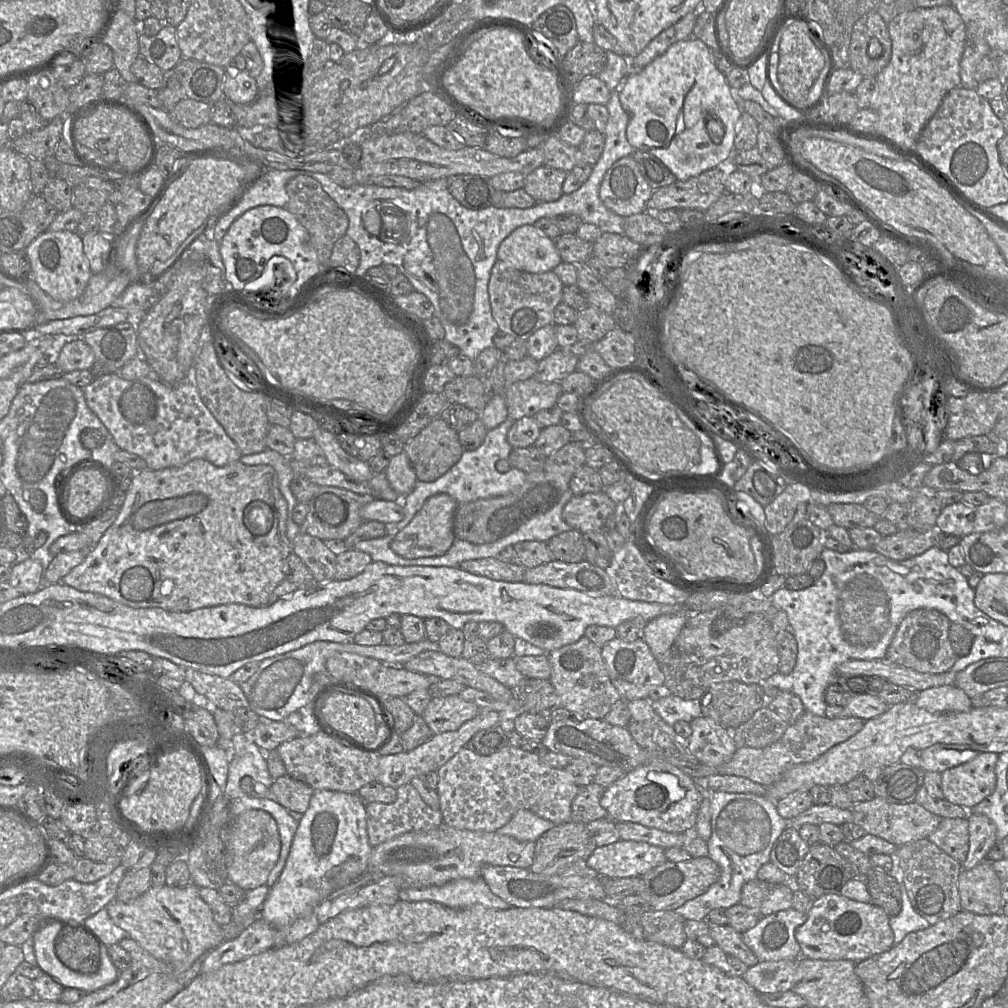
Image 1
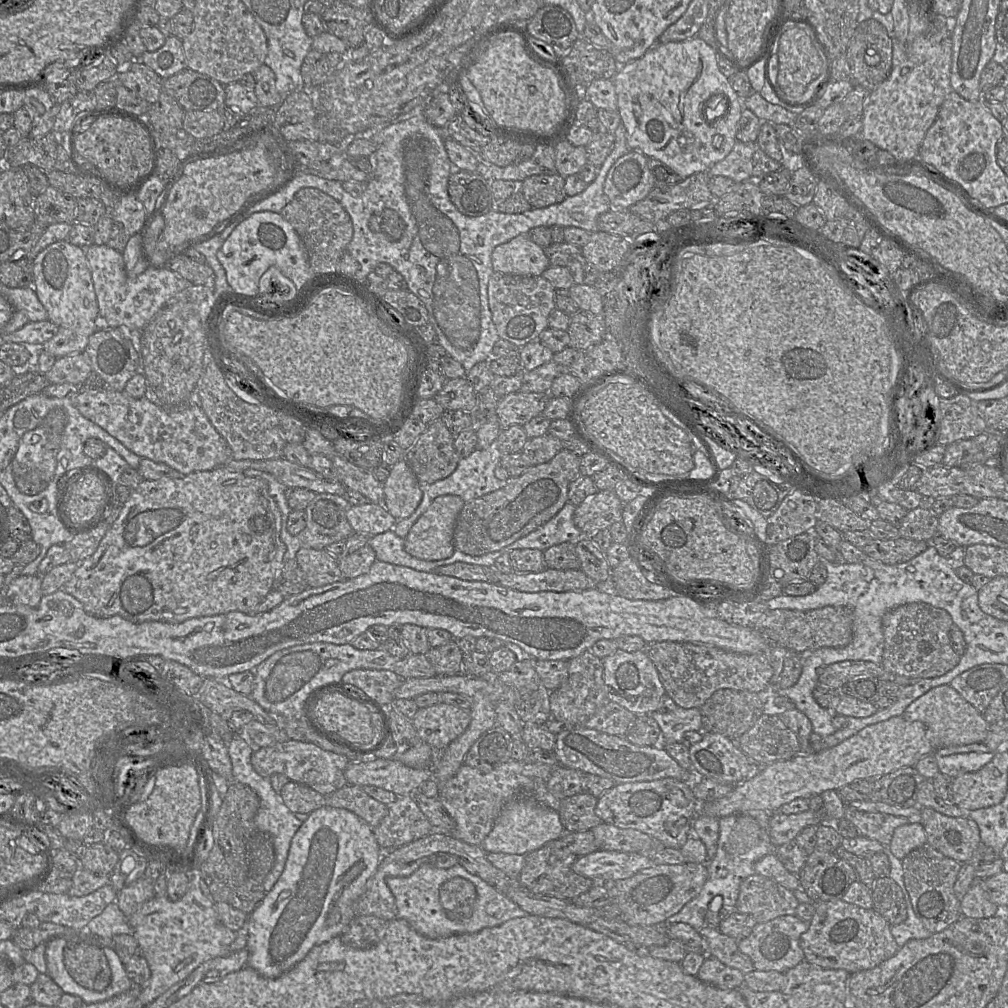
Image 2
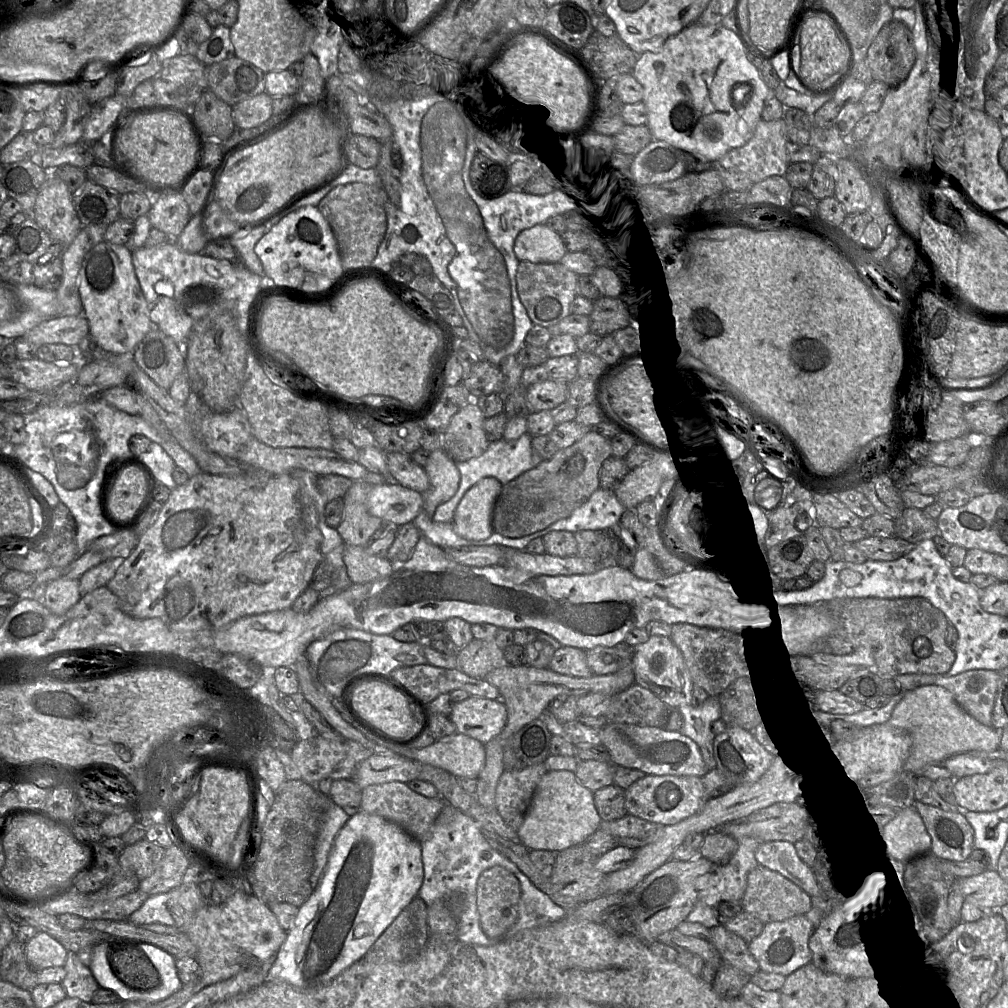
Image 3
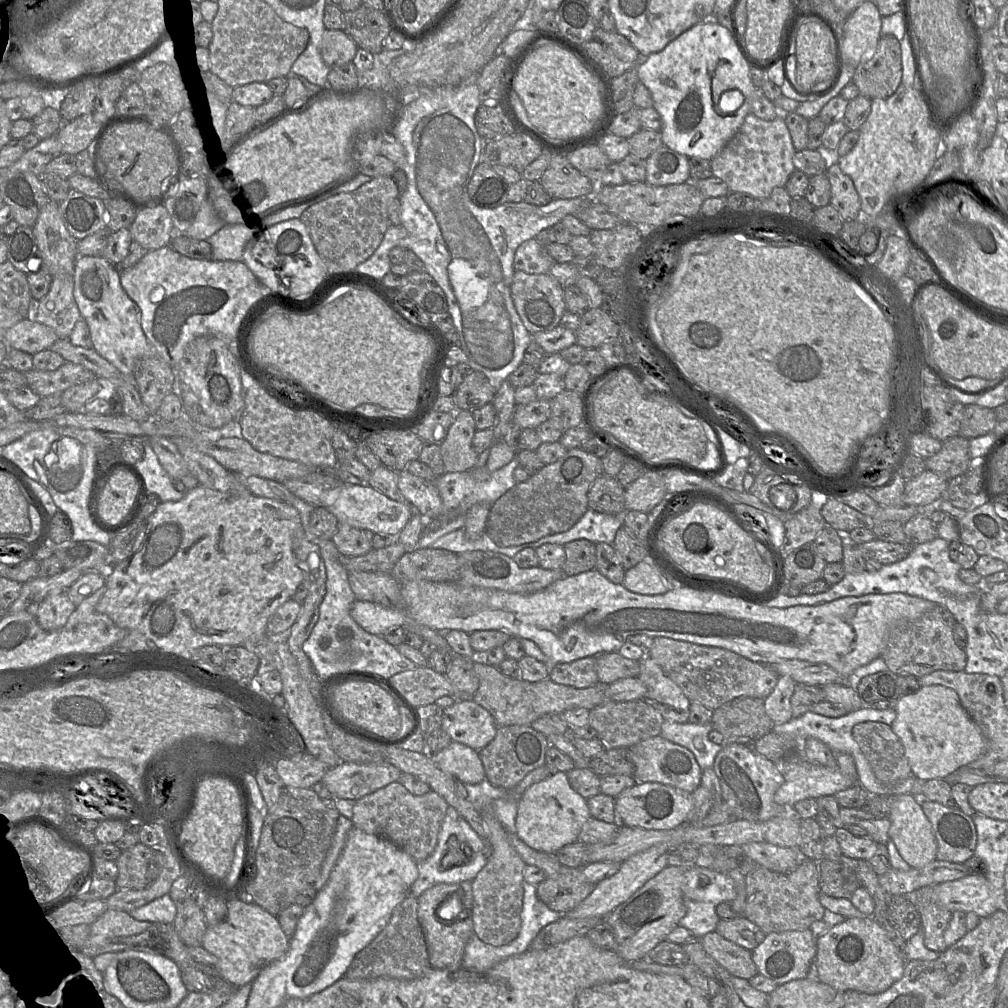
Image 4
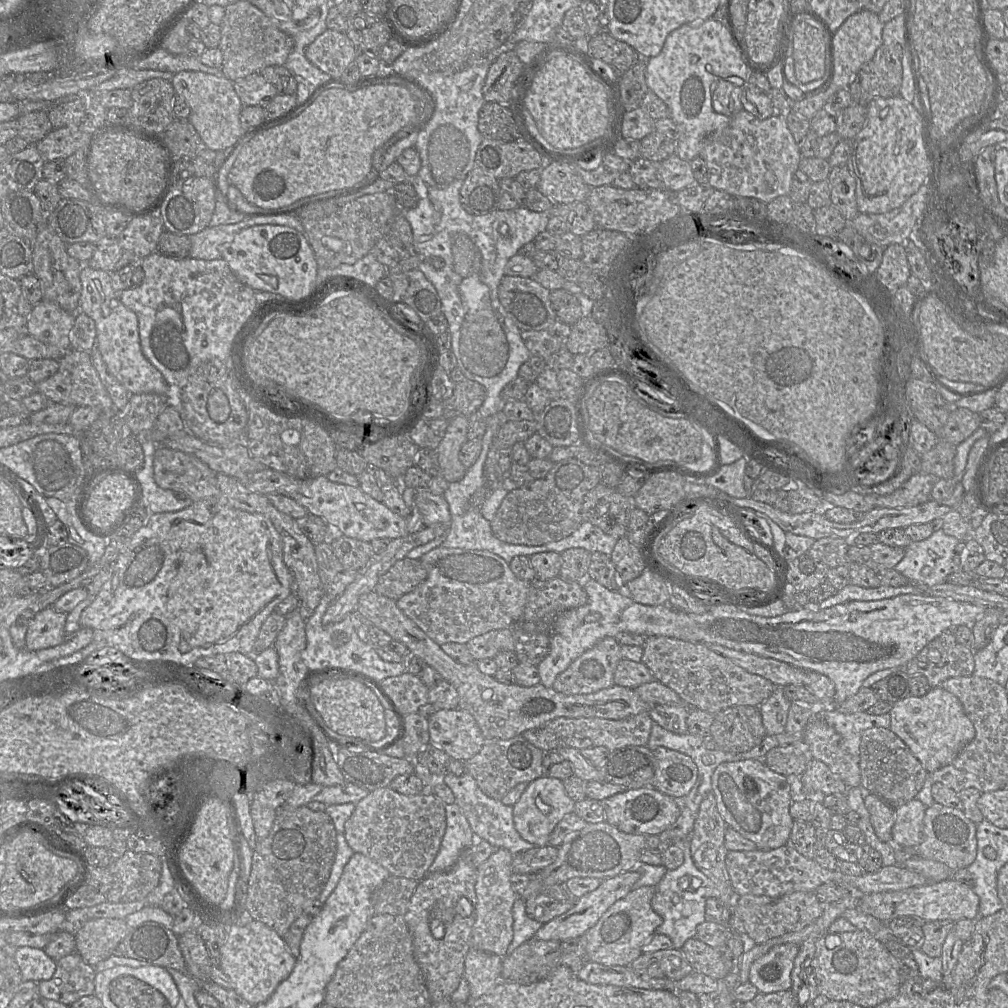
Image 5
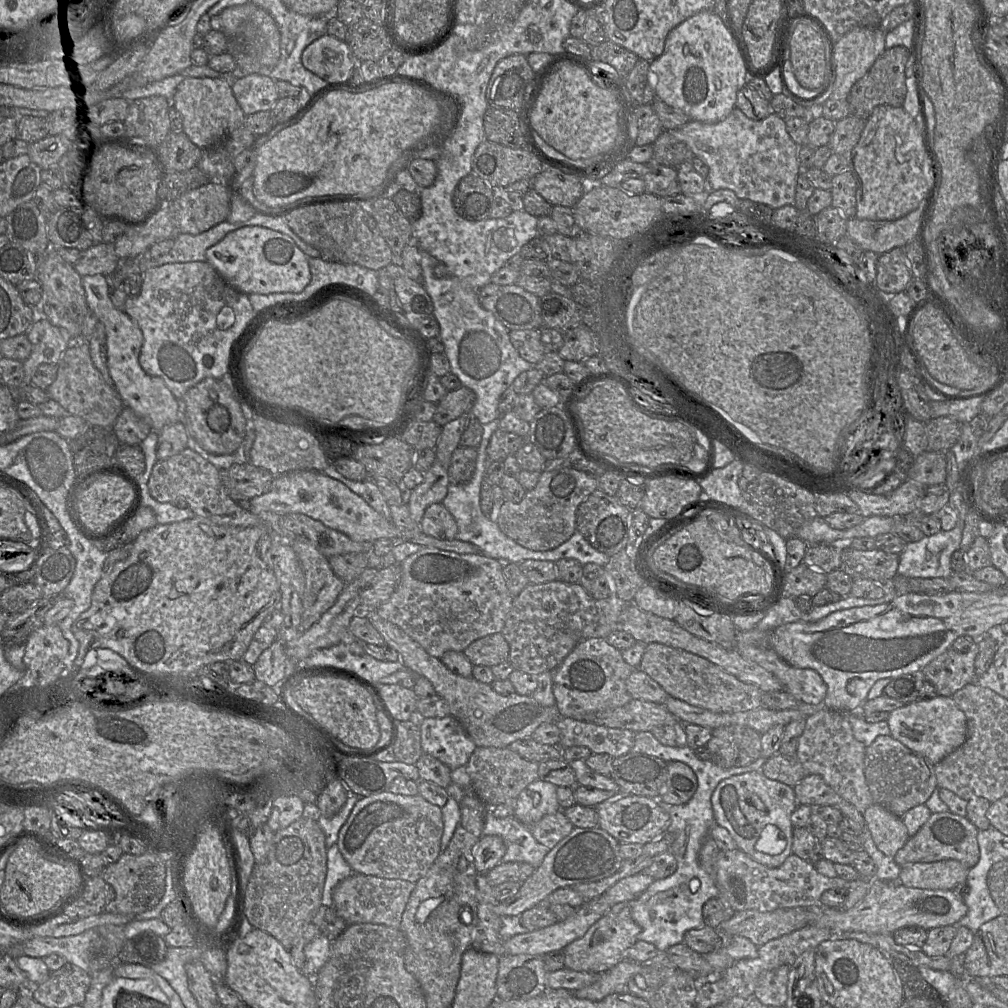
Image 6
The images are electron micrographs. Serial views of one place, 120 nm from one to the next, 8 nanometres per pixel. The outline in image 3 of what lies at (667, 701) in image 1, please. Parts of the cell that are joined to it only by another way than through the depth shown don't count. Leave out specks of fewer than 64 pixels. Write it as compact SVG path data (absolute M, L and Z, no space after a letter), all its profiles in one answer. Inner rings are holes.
M708 697L702 705L694 707L683 705L678 710L682 714L682 726L679 733L691 738L701 749L713 748L713 723L720 719L720 704L717 697Z

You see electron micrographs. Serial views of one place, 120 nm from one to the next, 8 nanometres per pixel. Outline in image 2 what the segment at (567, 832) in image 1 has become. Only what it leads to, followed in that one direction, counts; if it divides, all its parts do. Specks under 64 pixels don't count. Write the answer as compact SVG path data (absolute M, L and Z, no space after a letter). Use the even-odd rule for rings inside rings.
M560 839L550 841L525 856L526 864L519 875L519 881L535 893L565 900L575 900L594 886L614 885L616 882L614 880L592 879L578 874L574 870L574 864L581 856L571 853L570 850L566 851L566 847L562 849Z

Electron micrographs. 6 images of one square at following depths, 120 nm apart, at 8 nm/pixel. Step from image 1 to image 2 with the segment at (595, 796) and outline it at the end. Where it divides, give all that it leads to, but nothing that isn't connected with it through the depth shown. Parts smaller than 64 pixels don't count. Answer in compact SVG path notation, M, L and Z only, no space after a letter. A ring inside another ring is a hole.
M584 791L561 800L559 814L566 832L584 832L603 823L596 813L598 799Z

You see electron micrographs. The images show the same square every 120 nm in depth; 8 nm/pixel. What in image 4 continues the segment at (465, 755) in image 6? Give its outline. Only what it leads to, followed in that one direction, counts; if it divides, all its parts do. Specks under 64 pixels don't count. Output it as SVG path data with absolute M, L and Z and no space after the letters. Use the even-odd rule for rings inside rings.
M473 699L456 700L443 709L441 729L451 741L475 751L483 749L493 740L497 727L493 716Z

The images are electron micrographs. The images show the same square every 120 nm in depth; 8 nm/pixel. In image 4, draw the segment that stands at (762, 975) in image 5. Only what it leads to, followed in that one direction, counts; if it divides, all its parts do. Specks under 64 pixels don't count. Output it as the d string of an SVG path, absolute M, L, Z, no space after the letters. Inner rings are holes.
M810 928L805 930L773 932L752 953L758 973L773 980L779 986L792 980L807 977L809 968L817 954L816 939Z

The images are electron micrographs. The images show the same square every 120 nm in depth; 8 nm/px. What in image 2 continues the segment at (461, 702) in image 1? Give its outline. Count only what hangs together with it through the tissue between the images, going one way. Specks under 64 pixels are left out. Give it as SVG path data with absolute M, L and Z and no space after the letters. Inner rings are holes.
M440 702L420 708L412 721L423 742L444 749L468 728L471 719L470 709Z

